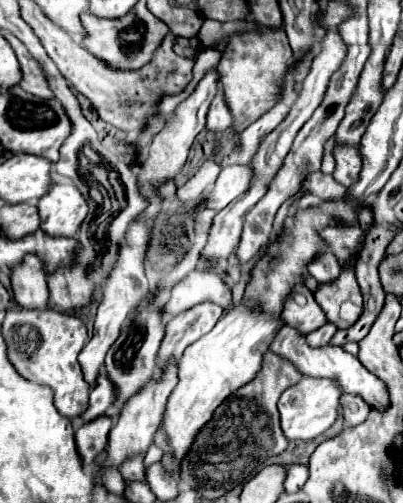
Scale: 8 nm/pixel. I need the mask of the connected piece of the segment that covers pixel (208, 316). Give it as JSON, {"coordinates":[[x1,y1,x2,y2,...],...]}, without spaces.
{"coordinates":[[202,302,200,306,192,306,190,310,174,316,166,324,166,334,164,334,160,352,158,352,158,370,160,372,154,374,156,380,162,378,162,368,166,368,166,364,172,358,174,360,182,358,186,346,190,346,192,342,196,342,198,338,208,334,220,316,222,316,222,308,212,302]]}

